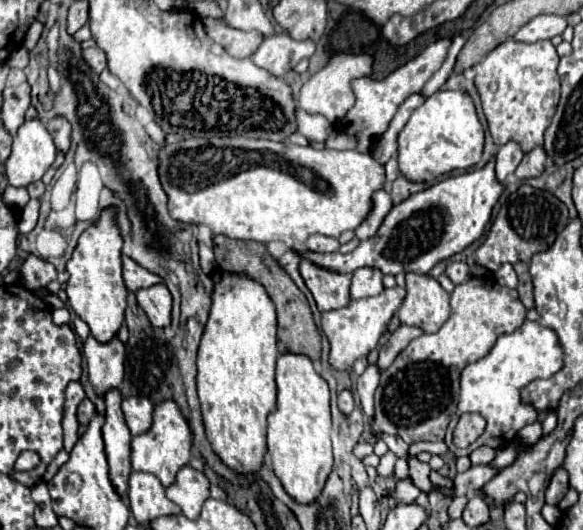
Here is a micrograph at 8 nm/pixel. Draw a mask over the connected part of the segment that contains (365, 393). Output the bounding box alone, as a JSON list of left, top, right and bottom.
[356,365,380,417]

